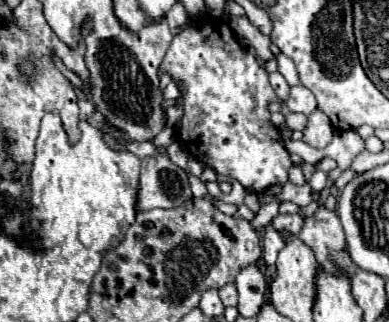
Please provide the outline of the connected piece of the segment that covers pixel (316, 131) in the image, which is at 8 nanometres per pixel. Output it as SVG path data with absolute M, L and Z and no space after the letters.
M314 111L308 117L308 127L304 129L304 141L316 149L324 149L332 141L334 129L330 119L322 111Z

